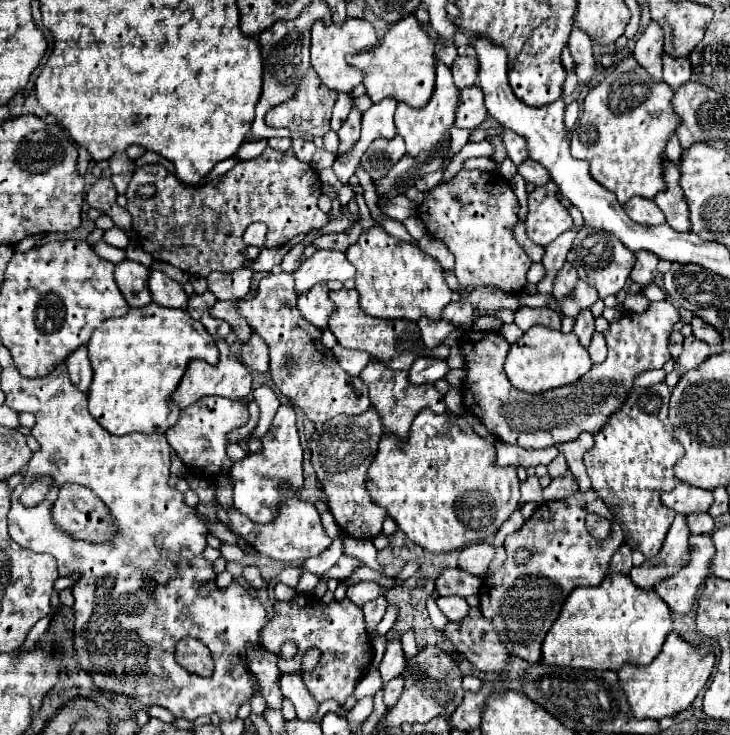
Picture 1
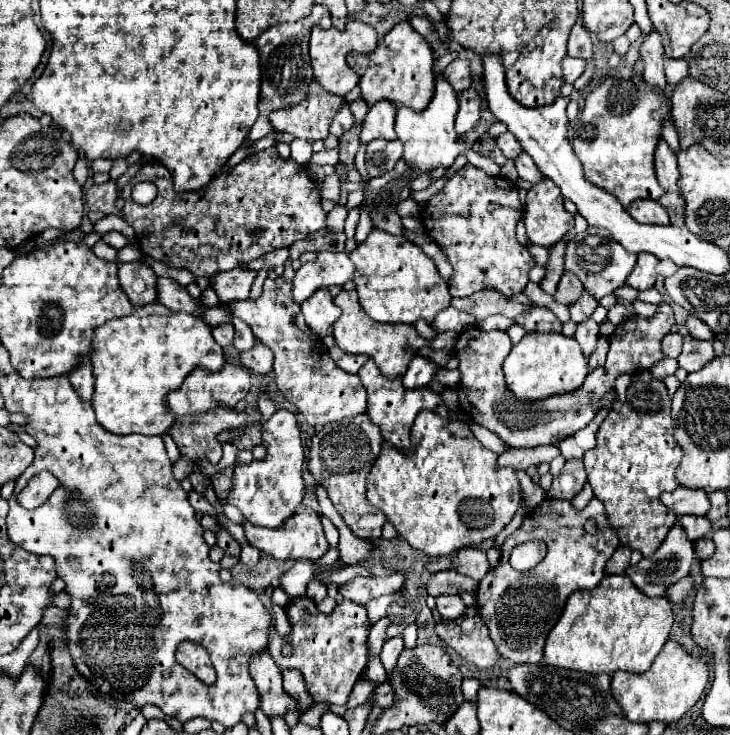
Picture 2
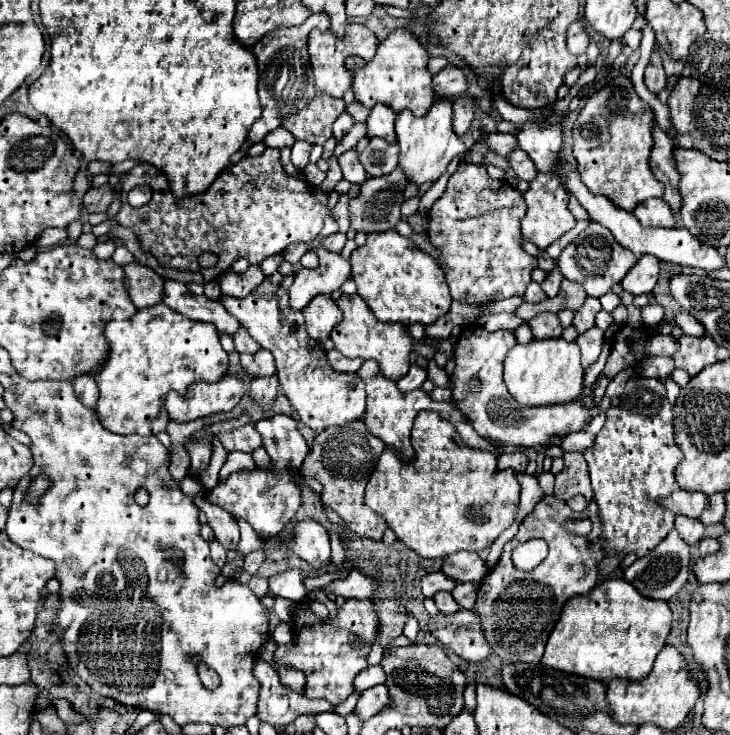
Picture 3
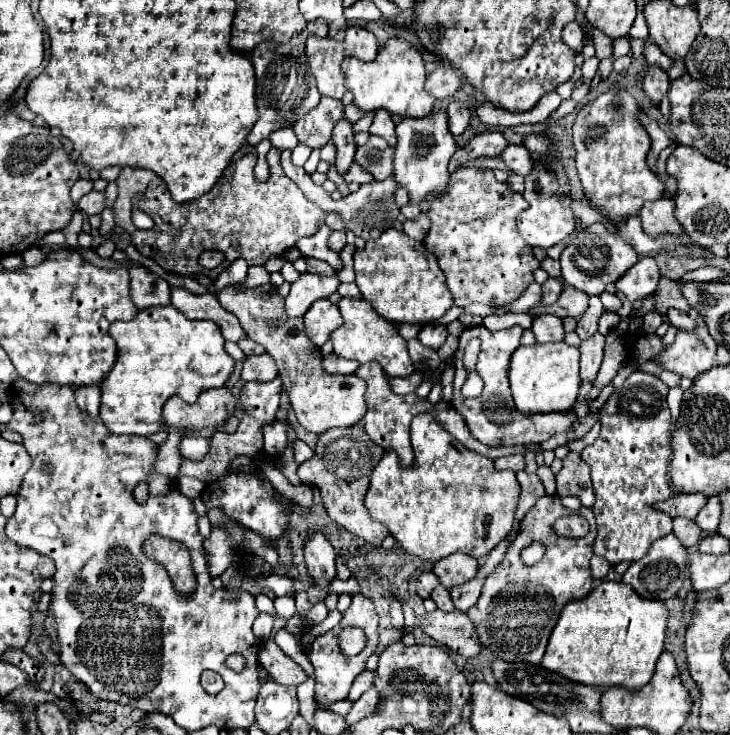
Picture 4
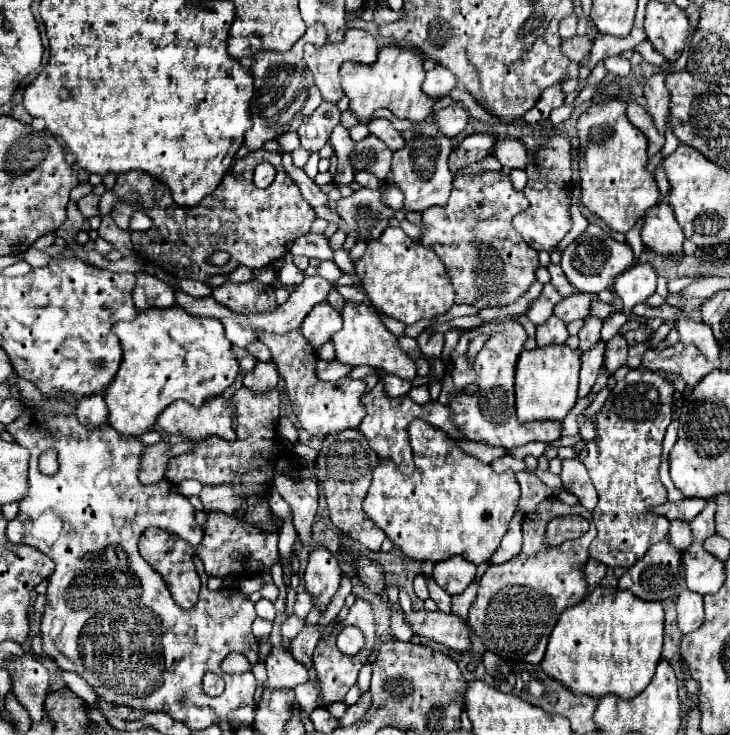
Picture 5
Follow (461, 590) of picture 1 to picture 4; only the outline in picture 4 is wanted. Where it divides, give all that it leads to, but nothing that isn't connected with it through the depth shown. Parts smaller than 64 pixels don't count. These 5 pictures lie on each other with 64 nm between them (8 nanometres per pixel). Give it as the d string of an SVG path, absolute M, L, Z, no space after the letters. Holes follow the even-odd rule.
M422 572L422 574L418 576L416 586L418 586L418 594L420 594L422 598L428 598L428 596L432 594L432 590L434 590L436 586L440 586L440 580L434 576L434 572Z

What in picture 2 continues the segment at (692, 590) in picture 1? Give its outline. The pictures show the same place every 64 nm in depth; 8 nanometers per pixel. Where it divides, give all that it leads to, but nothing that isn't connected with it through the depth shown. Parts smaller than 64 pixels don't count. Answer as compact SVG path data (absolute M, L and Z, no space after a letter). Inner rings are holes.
M700 538L700 540L696 540L694 542L694 550L696 550L696 556L698 556L700 562L706 560L708 556L714 554L714 542L712 542L712 538ZM688 574L686 578L682 578L682 580L678 580L676 584L668 586L666 598L668 598L672 604L686 604L692 588L694 588L694 578Z

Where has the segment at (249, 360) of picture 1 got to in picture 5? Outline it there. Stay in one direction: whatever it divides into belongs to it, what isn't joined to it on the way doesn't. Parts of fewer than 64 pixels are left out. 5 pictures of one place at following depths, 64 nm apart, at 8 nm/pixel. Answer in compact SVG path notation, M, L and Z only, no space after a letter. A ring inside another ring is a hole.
M256 362L256 366L244 374L242 384L252 388L252 390L268 390L274 388L278 384L278 370L274 364L270 362Z

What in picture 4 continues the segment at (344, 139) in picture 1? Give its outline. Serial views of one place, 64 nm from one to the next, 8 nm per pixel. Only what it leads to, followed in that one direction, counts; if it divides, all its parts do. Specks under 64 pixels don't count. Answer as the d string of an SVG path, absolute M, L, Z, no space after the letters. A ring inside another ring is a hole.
M352 162L350 164L350 168L344 172L344 180L346 182L358 182L358 184L366 184L366 182L372 182L374 178L362 168L362 166L358 166L356 162Z

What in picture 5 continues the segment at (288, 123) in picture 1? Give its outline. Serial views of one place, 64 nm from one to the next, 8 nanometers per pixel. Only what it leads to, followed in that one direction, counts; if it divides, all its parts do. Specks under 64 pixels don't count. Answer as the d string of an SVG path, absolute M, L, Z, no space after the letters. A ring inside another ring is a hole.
M324 100L314 114L310 114L298 128L298 136L300 136L300 144L310 150L310 152L318 152L324 144L328 144L330 140L330 132L332 128L340 122L340 110L336 102L328 102Z

